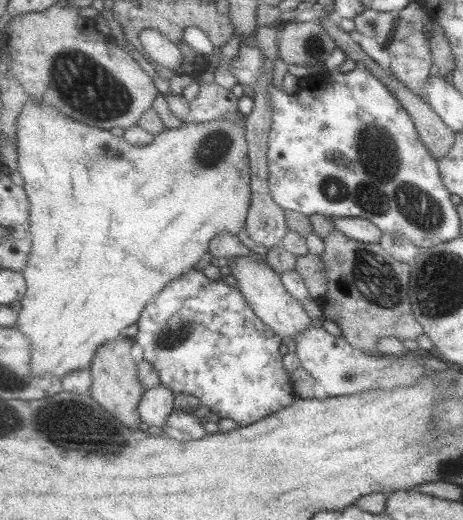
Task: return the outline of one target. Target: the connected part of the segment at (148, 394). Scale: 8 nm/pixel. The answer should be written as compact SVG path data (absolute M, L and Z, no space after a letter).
M165 385L146 390L138 410L142 421L152 430L166 427L168 417L174 412L173 403L178 395Z

